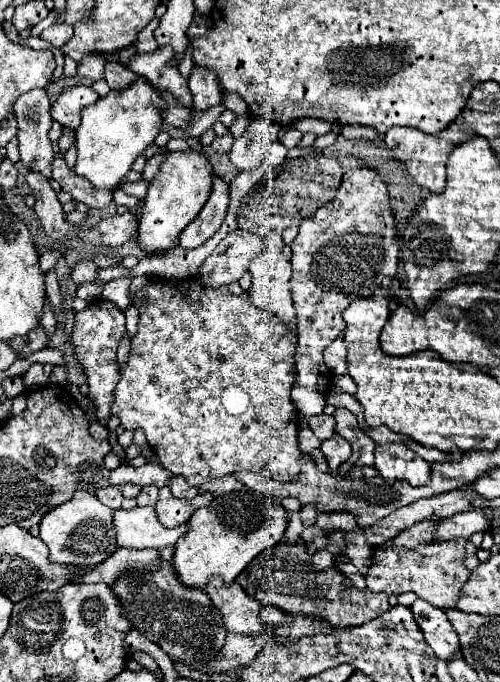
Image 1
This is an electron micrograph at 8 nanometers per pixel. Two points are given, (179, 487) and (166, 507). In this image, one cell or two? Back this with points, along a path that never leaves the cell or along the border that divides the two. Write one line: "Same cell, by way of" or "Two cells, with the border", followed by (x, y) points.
Two cells, with the border (167, 486), (171, 489), (171, 492), (176, 497), (182, 499), (193, 499), (199, 493)

